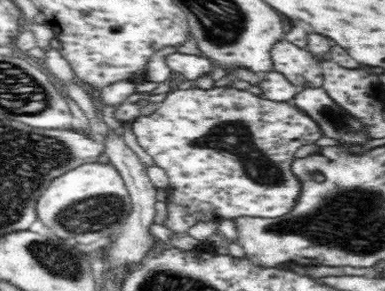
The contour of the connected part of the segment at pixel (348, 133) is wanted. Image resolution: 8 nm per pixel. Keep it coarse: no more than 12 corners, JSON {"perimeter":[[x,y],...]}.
{"perimeter":[[322,87],[302,88],[294,105],[342,144],[369,141],[364,126]]}

